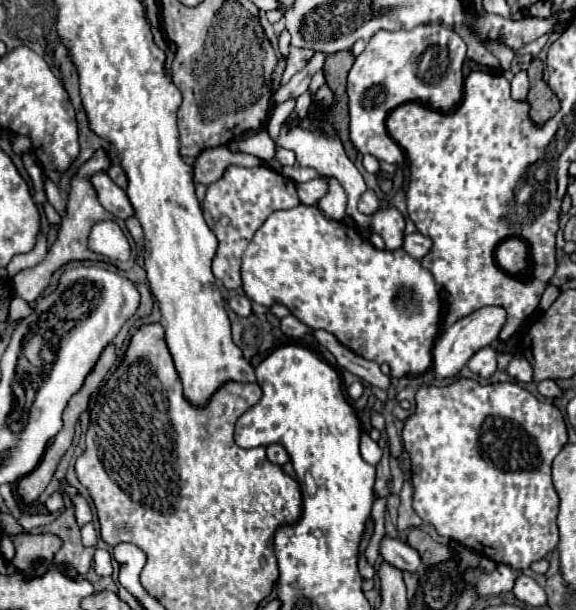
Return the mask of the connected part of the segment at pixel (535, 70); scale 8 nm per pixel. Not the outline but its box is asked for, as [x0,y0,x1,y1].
[528,62,560,126]

